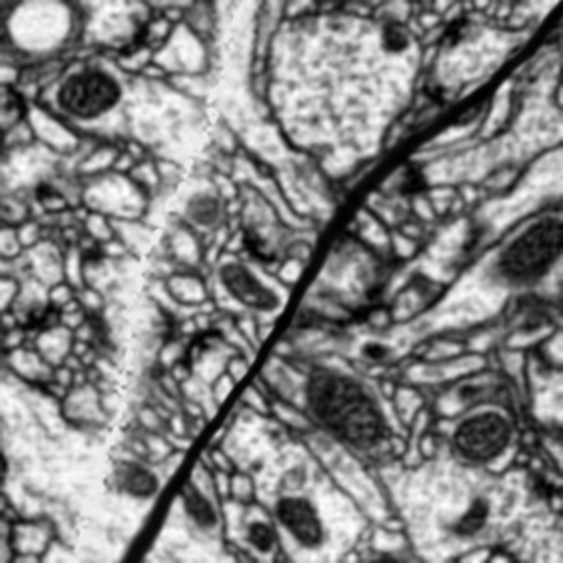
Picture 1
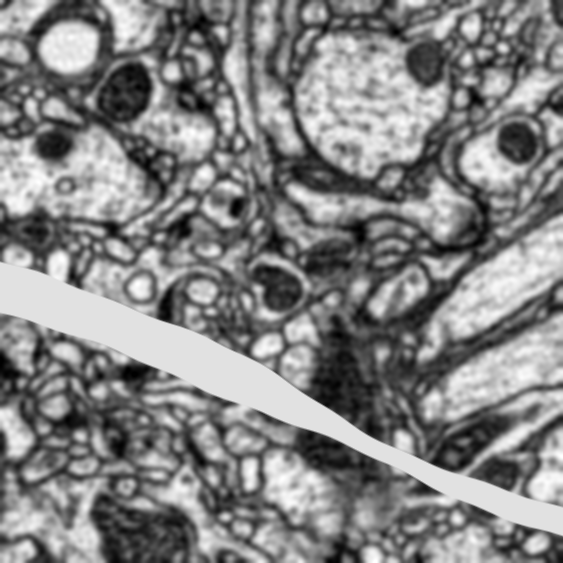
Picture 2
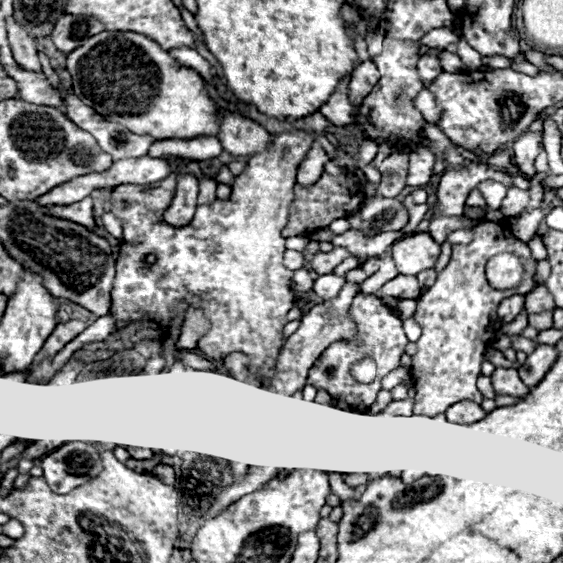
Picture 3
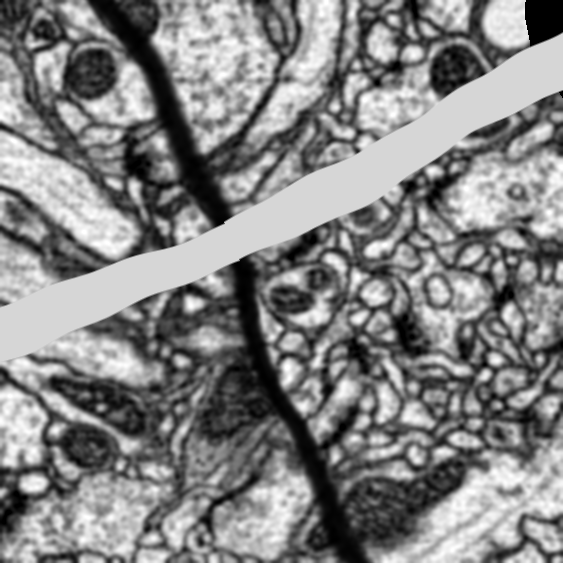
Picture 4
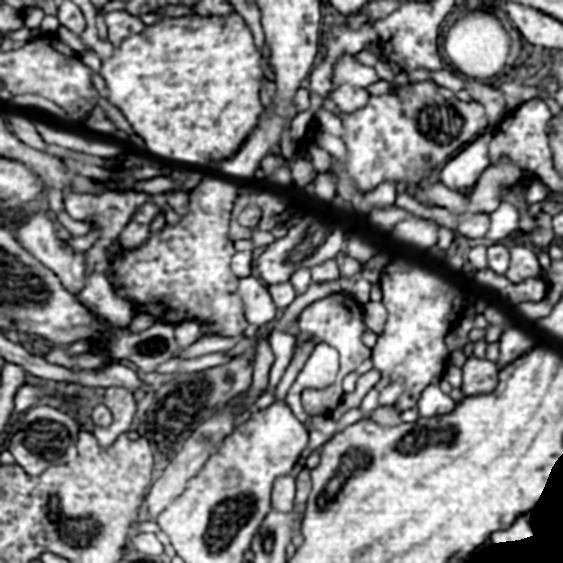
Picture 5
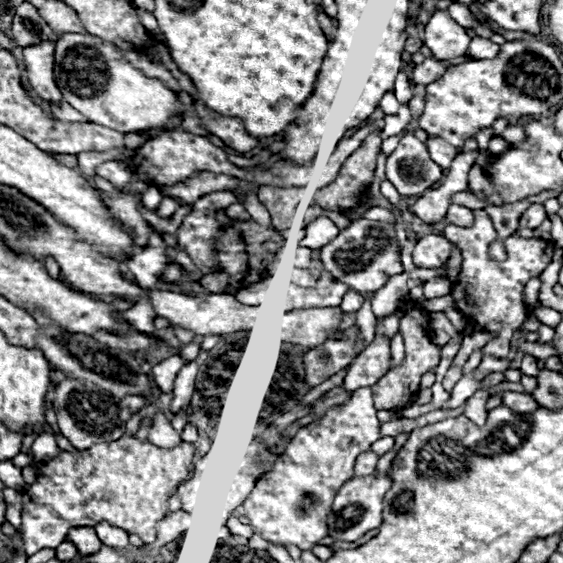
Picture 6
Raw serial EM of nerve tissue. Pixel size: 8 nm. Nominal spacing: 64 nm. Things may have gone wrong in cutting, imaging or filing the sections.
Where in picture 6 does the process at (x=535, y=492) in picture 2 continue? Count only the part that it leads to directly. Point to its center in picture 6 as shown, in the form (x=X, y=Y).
(x=11, y=384)

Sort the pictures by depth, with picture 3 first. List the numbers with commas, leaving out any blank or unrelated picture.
3, 5, 1, 6, 4, 2

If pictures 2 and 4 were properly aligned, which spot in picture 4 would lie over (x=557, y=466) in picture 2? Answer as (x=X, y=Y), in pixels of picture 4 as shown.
(x=26, y=435)

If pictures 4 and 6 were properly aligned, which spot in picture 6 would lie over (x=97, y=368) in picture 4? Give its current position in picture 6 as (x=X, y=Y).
(x=94, y=326)

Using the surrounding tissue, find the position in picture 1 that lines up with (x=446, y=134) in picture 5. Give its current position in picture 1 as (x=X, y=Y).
(x=76, y=110)

